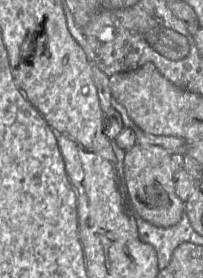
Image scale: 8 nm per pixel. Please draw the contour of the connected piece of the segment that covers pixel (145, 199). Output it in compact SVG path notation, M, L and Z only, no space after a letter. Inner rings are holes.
M136 144L126 151L124 180L133 210L150 224L168 228L185 215L185 203L176 195L174 164L170 151L161 146Z

